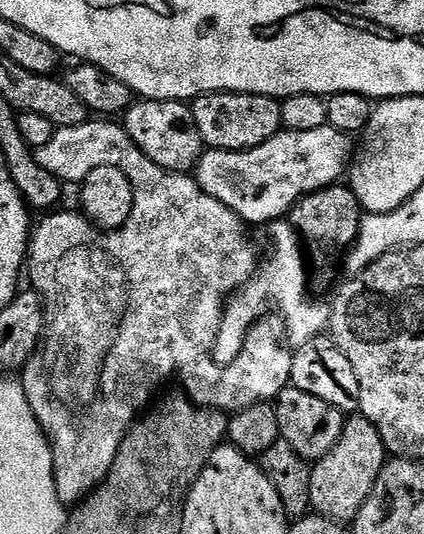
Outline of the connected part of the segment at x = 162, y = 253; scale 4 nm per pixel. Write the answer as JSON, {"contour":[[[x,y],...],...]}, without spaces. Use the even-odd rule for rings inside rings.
{"contour":[[[93,118],[84,124],[71,126],[70,128],[57,128],[53,133],[51,142],[47,142],[47,146],[36,149],[35,158],[39,162],[39,166],[43,166],[43,170],[47,170],[51,175],[58,178],[66,178],[65,176],[84,178],[87,174],[91,174],[91,170],[95,170],[99,166],[115,166],[119,170],[123,170],[123,174],[127,174],[127,178],[133,187],[131,218],[127,218],[127,222],[122,228],[118,228],[115,231],[102,230],[96,225],[89,223],[84,217],[78,216],[76,211],[73,213],[57,210],[52,214],[46,215],[42,219],[46,220],[38,228],[36,225],[32,229],[29,242],[27,280],[29,276],[30,282],[33,283],[30,284],[32,291],[41,295],[41,302],[45,309],[45,322],[41,341],[38,342],[32,358],[26,362],[19,379],[25,385],[27,402],[35,414],[35,418],[41,424],[41,429],[45,432],[49,443],[53,445],[53,477],[55,478],[55,486],[57,487],[59,498],[62,504],[73,506],[84,500],[94,488],[98,488],[104,482],[105,476],[111,470],[111,462],[115,462],[115,454],[123,442],[125,433],[133,427],[139,413],[148,409],[154,403],[155,397],[158,395],[156,392],[172,376],[181,376],[182,382],[185,383],[186,389],[184,388],[184,391],[194,404],[203,408],[212,408],[226,414],[232,414],[245,408],[250,408],[253,405],[274,401],[282,390],[290,385],[293,355],[290,349],[287,350],[281,344],[281,338],[276,328],[267,322],[268,320],[259,320],[248,332],[248,336],[244,340],[243,350],[233,363],[226,365],[213,363],[213,343],[218,338],[224,307],[230,294],[243,287],[257,273],[259,252],[257,256],[257,248],[253,245],[252,238],[249,237],[250,229],[245,221],[241,217],[236,216],[227,206],[223,206],[223,202],[219,202],[201,191],[200,186],[192,175],[168,172],[167,169],[159,167],[155,162],[151,162],[151,158],[147,158],[147,154],[143,154],[143,150],[139,150],[137,143],[126,134],[124,127],[120,123],[110,122],[105,118]],[[132,271],[141,275],[141,281],[138,284],[135,284]]]}

